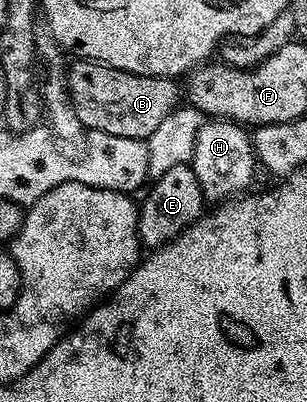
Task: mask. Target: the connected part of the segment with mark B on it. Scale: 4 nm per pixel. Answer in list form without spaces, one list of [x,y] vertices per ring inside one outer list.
[[[91,59],[70,62],[65,77],[71,105],[75,105],[75,113],[79,116],[82,128],[146,141],[152,140],[159,131],[159,124],[176,111],[182,102],[183,87],[177,83],[180,82],[176,78],[127,73],[123,69],[94,63]]]

